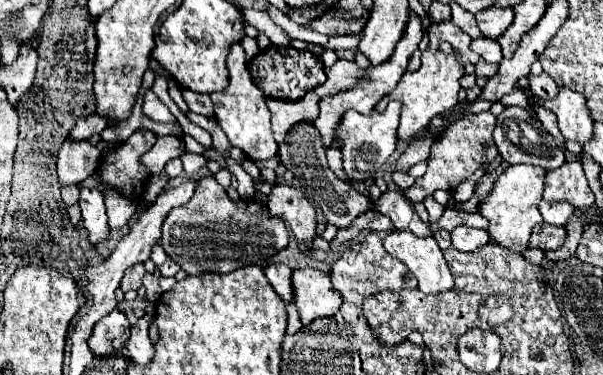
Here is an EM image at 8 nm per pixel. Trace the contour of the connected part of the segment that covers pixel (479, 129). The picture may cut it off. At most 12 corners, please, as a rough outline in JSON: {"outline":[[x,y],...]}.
{"outline":[[468,113],[432,145],[426,173],[402,195],[452,193],[492,163],[496,117]]}

